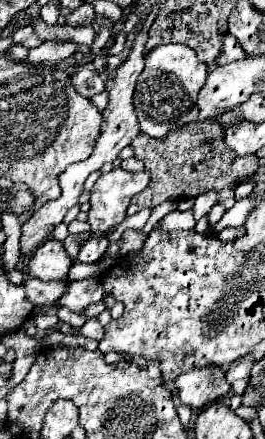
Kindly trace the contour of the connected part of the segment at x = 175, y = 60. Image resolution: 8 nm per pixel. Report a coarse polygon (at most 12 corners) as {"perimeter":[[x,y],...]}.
{"perimeter":[[185,44],[147,54],[133,96],[143,134],[197,122],[207,66]]}

